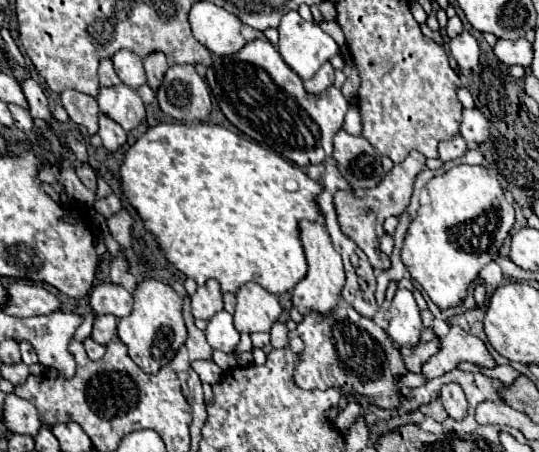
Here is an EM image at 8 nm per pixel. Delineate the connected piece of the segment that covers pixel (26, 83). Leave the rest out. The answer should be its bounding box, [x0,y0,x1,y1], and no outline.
[20,77,54,121]

